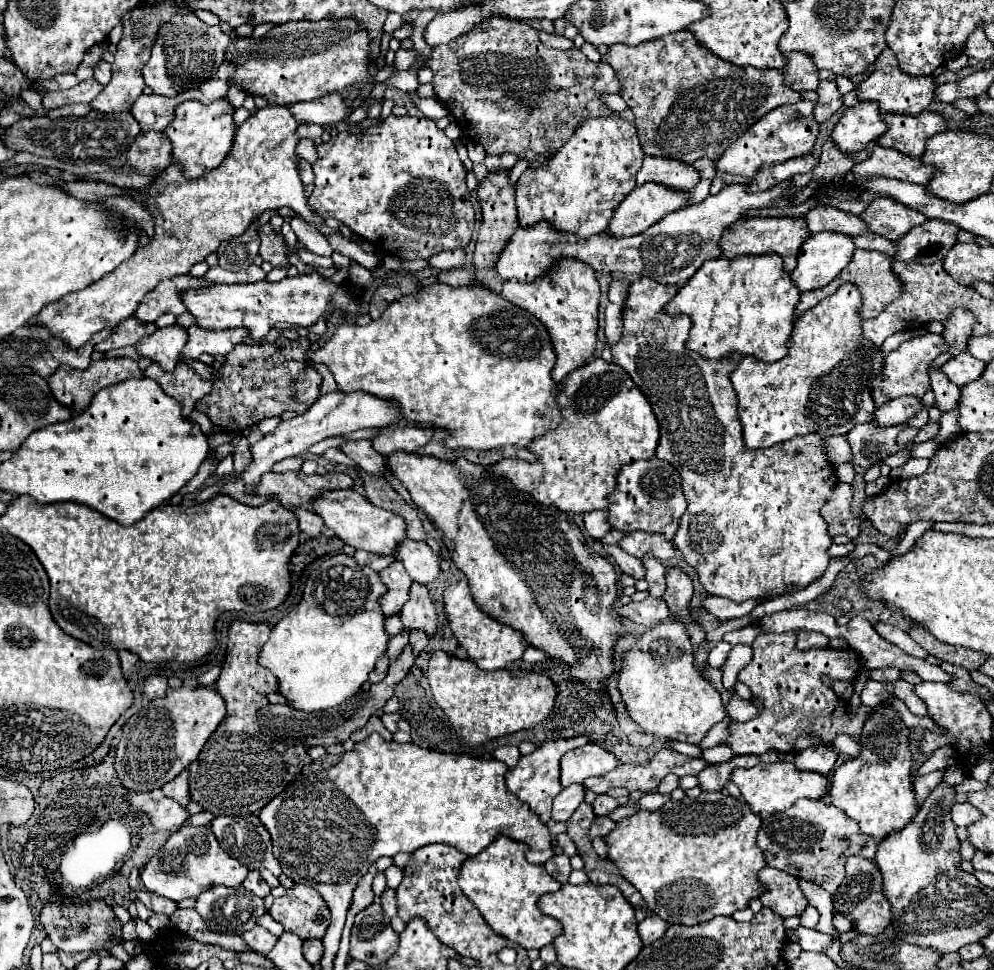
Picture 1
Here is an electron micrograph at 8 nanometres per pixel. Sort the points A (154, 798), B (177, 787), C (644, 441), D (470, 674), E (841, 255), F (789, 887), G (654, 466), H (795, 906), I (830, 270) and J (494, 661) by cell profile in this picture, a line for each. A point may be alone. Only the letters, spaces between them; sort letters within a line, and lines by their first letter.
A
B
C
D
E I
F H
G
J

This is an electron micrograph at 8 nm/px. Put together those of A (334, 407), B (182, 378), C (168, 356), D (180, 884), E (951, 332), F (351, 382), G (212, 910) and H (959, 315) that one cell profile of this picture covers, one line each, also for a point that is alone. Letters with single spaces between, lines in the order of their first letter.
A
B
C
D
E H
F
G

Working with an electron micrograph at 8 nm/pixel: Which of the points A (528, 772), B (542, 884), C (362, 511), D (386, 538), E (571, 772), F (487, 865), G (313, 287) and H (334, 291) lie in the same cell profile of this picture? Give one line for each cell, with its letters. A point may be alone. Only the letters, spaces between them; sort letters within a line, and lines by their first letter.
A
B F
C D
E
G H

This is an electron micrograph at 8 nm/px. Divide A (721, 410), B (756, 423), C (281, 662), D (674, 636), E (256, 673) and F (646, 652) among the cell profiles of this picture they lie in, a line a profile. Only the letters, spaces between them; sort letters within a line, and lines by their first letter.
A
B
C
D F
E

